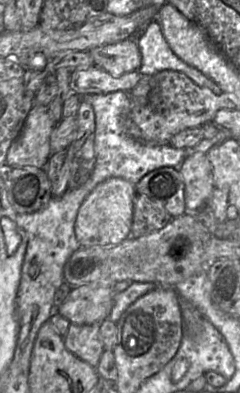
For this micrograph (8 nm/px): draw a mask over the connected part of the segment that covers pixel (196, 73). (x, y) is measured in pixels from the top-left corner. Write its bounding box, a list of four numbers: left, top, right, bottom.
[133,20,224,94]

